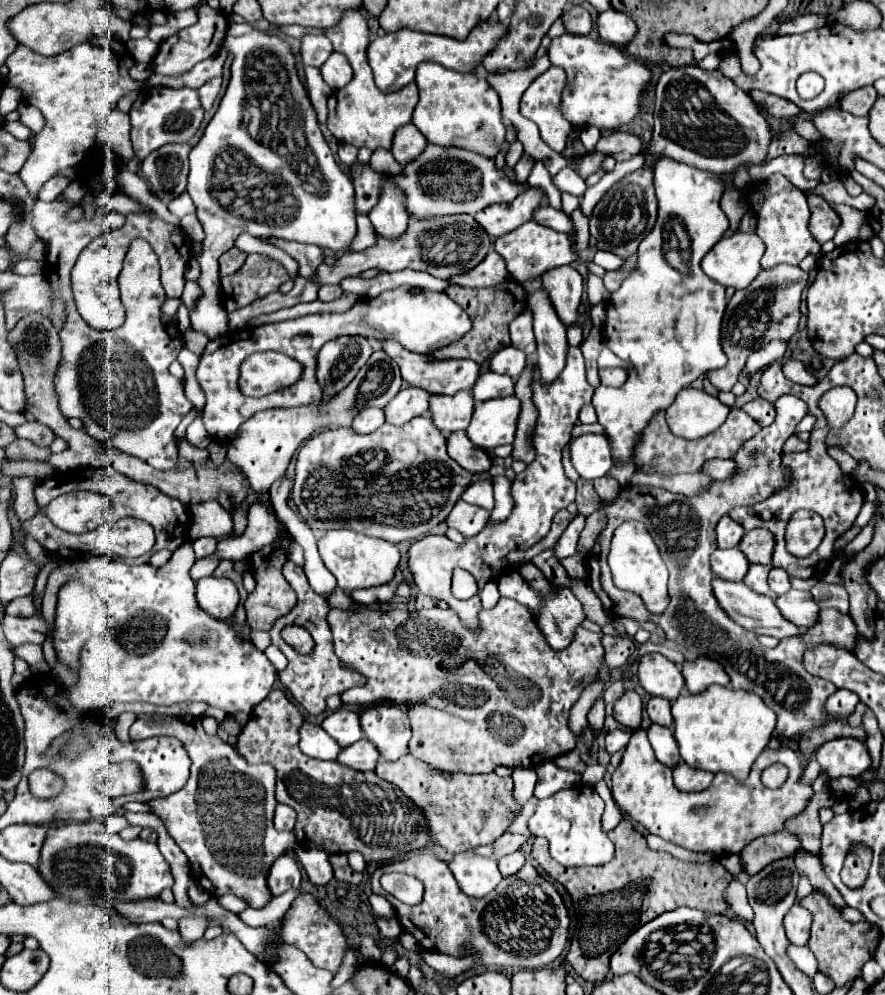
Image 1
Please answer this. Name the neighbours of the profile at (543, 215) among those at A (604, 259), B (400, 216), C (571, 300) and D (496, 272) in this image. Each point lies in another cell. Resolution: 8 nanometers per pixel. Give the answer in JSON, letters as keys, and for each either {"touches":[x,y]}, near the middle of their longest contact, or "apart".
{"A":"apart","B":"apart","C":"apart","D":"apart"}

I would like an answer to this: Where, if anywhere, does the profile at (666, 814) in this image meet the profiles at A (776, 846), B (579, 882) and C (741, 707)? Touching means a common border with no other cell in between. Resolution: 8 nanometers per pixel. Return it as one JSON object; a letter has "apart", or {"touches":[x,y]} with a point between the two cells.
{"A":{"touches":[760,837]},"B":{"touches":[631,820]},"C":{"touches":[748,773]}}

